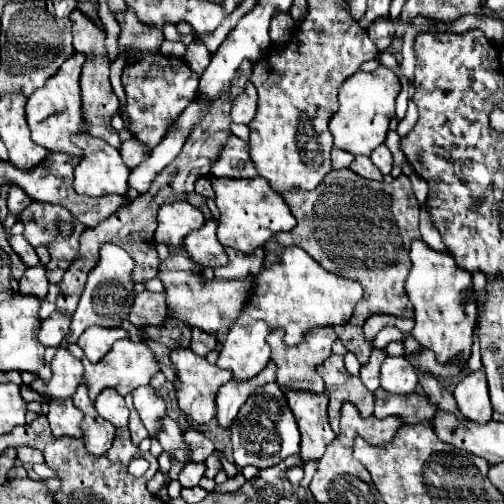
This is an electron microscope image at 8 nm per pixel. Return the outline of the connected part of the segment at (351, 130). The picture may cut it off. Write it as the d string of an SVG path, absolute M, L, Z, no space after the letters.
M379 65L375 71L357 71L339 89L339 111L329 123L335 137L335 147L353 155L371 155L375 147L385 143L389 121L395 117L395 99L401 91L401 79L387 67Z

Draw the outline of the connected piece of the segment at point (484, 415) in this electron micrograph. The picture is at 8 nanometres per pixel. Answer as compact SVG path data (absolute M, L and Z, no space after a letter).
M475 371L475 373L465 375L465 379L461 383L457 383L453 397L455 397L457 407L465 419L479 423L479 425L491 421L493 407L489 401L487 379L485 379L483 371Z

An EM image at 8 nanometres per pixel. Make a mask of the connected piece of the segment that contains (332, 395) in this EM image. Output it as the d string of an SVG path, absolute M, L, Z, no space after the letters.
M331 355L325 363L317 367L317 373L325 381L325 393L329 397L327 415L331 429L335 433L339 433L339 409L343 401L353 403L361 413L361 417L373 415L373 393L367 391L367 387L361 383L359 377L347 373L341 355Z

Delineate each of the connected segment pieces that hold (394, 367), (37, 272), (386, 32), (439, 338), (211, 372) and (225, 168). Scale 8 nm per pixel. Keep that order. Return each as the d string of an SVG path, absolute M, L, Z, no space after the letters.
M387 357L381 365L381 387L395 395L409 395L417 387L417 373L403 357Z
M35 265L35 267L27 267L23 273L23 279L19 281L19 293L21 295L33 295L37 299L45 299L47 295L47 277L45 277L45 267L43 265Z
M377 19L377 23L373 23L369 29L367 29L369 37L373 39L373 43L377 45L379 51L385 51L391 43L393 43L393 37L395 37L395 27L391 23L391 19Z
M413 241L411 245L411 273L407 277L405 289L415 309L415 327L411 335L419 341L421 347L431 349L441 365L459 363L465 367L471 345L473 345L473 329L477 323L477 303L475 299L467 299L463 307L463 287L471 285L471 273L457 267L455 259L445 253L433 251L423 241Z
M183 347L181 349L173 349L169 357L171 357L171 363L177 369L175 391L177 391L177 405L179 405L179 409L185 415L189 415L199 425L209 423L213 419L213 415L215 415L213 399L215 399L219 387L223 385L223 369L219 369L217 365L207 363L205 357L199 357L191 349L183 349Z
M229 135L223 151L217 161L209 169L209 177L229 177L229 179L251 179L257 171L253 171L253 163L249 163L249 145L235 135Z

